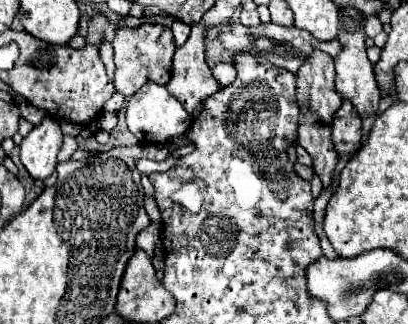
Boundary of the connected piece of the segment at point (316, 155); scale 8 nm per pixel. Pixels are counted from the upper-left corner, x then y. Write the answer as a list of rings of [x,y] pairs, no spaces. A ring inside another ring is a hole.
[[[301,117],[297,143],[313,157],[313,171],[319,175],[323,187],[331,187],[333,169],[339,161],[339,155],[331,145],[331,129],[325,125],[315,125],[315,121],[307,121],[307,117]]]

